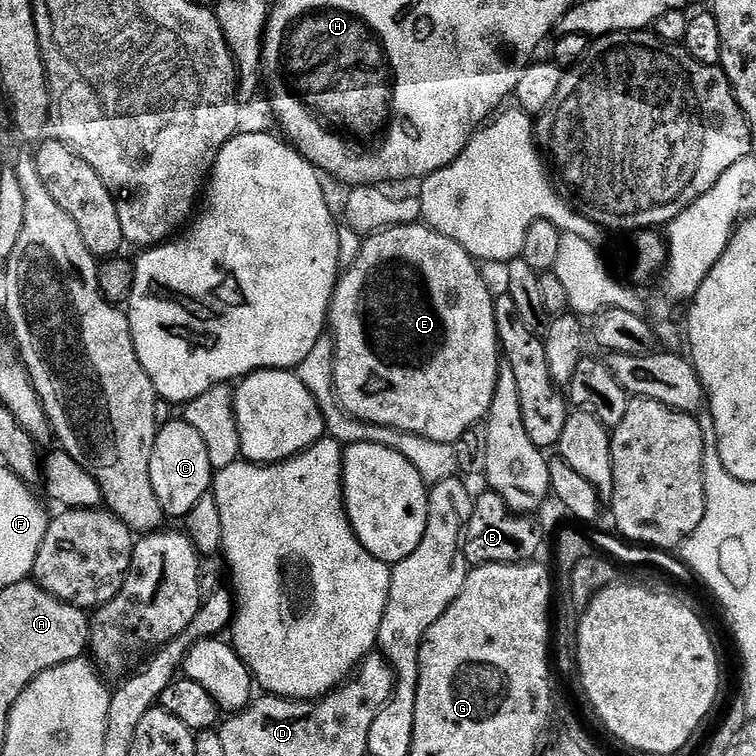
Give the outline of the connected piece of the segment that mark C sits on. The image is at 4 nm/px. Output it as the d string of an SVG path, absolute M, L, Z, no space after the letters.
M176 418L169 424L161 423L156 433L154 450L150 454L150 486L154 486L154 494L158 494L158 502L162 506L165 517L185 518L198 504L198 500L210 492L214 479L214 469L210 462L210 454L206 454L206 442L202 442L202 434L194 430L182 418Z

